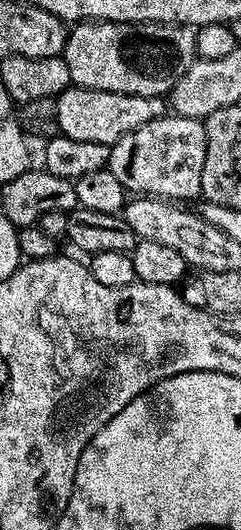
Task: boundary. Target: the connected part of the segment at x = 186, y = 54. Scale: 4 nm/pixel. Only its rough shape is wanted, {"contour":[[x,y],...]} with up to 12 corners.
{"contour":[[86,20],[78,88],[165,98],[198,59],[188,24]]}

